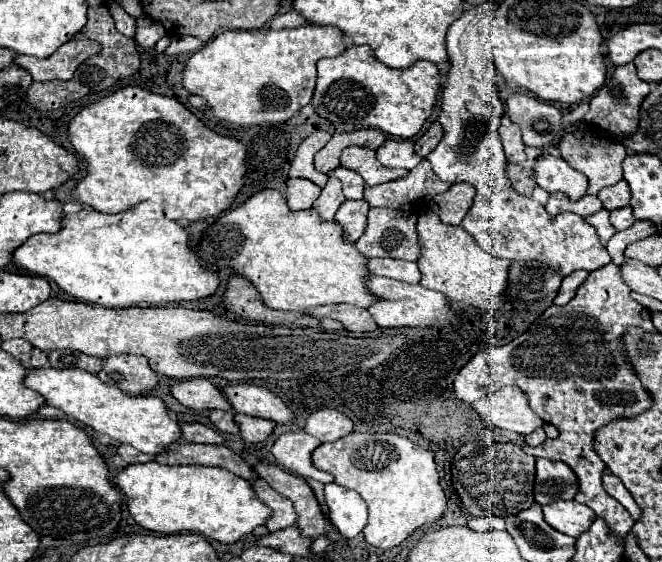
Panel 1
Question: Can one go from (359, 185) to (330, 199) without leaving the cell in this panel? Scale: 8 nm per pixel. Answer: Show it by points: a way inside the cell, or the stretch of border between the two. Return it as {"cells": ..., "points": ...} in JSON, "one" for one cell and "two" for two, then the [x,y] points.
{"cells":"two","points":[[328,177],[335,177],[336,179],[340,180],[340,183],[342,184],[343,194],[345,195],[346,199]]}

